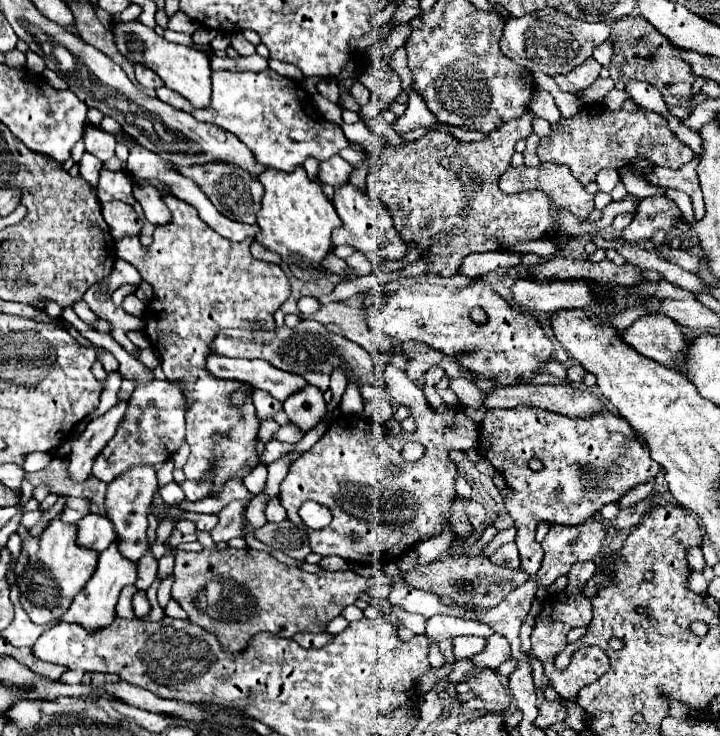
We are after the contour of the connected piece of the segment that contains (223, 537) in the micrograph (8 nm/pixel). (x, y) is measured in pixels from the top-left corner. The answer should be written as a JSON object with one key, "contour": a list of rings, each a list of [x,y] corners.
{"contour":[[[234,501],[230,505],[226,505],[218,517],[220,523],[210,531],[212,539],[218,541],[230,541],[234,537],[240,537],[240,525],[242,525],[242,509],[246,507],[244,501]]]}

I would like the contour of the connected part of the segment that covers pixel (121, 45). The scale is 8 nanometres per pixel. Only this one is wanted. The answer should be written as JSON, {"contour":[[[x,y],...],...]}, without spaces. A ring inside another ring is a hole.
{"contour":[[[112,15],[112,35],[114,45],[118,51],[134,65],[144,65],[158,73],[164,85],[188,101],[192,101],[196,107],[206,107],[210,101],[210,59],[196,49],[190,49],[186,45],[170,43],[164,37],[160,37],[152,27],[142,25],[138,19],[134,21],[122,21],[120,15]]]}

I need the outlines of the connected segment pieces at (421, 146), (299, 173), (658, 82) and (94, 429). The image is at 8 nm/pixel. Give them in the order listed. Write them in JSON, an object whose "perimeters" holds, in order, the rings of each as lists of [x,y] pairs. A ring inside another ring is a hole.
{"perimeters":[[[[528,109],[528,113],[524,113],[520,119],[514,119],[514,121],[510,121],[510,123],[500,125],[500,127],[498,127],[496,131],[492,131],[484,141],[478,141],[478,143],[464,143],[464,141],[458,141],[452,133],[446,133],[446,131],[440,131],[440,129],[430,129],[430,131],[428,131],[426,135],[422,135],[420,139],[410,141],[410,143],[402,143],[402,145],[398,145],[398,147],[392,147],[388,141],[382,143],[378,138],[379,145],[381,143],[382,153],[380,153],[380,157],[378,157],[378,163],[376,163],[376,165],[370,169],[370,173],[367,174],[366,189],[368,183],[370,195],[372,195],[374,199],[382,201],[382,203],[390,209],[390,213],[392,213],[392,217],[394,217],[394,225],[398,225],[398,233],[402,235],[402,239],[404,239],[406,243],[416,243],[416,247],[418,247],[418,251],[420,251],[420,259],[428,259],[428,269],[426,269],[426,273],[430,273],[430,275],[440,275],[440,277],[452,277],[452,275],[458,275],[458,267],[462,265],[462,259],[464,259],[466,255],[472,255],[472,253],[486,253],[486,251],[512,251],[514,245],[524,243],[524,241],[544,239],[544,237],[550,235],[552,231],[566,231],[570,237],[578,237],[578,235],[584,235],[584,233],[592,233],[592,231],[596,231],[596,229],[610,227],[610,225],[612,225],[612,219],[614,219],[618,213],[634,211],[634,201],[636,201],[636,199],[634,199],[632,195],[628,195],[624,201],[612,201],[612,203],[602,211],[600,221],[588,223],[588,221],[578,219],[576,215],[570,215],[570,211],[558,211],[558,207],[554,207],[552,199],[550,199],[546,193],[542,193],[542,191],[540,191],[540,193],[536,193],[536,191],[524,191],[524,193],[518,193],[518,195],[506,195],[506,193],[502,193],[500,187],[498,187],[498,179],[500,179],[500,175],[506,171],[506,167],[508,167],[508,161],[510,161],[510,157],[512,157],[512,153],[514,153],[514,143],[516,143],[518,139],[526,139],[526,137],[532,133],[532,119],[534,119],[534,117],[536,117],[536,115]]],[[[296,167],[292,173],[264,171],[258,179],[264,185],[264,197],[256,219],[260,227],[256,241],[266,249],[280,253],[282,261],[298,279],[310,281],[322,277],[322,259],[332,249],[330,233],[340,227],[340,217],[334,211],[332,201],[322,191],[322,183],[318,179],[310,179],[304,167]]],[[[628,15],[624,19],[614,21],[610,39],[614,41],[614,53],[610,61],[610,77],[614,81],[624,81],[624,83],[628,79],[648,81],[662,93],[664,101],[670,107],[692,105],[694,73],[690,71],[690,65],[684,59],[680,59],[680,49],[674,47],[674,43],[670,43],[670,39],[666,39],[662,33],[654,31],[654,27],[646,23],[646,19],[642,19],[640,15]]],[[[118,401],[110,411],[106,411],[102,417],[96,417],[88,423],[84,433],[72,441],[70,451],[70,475],[74,481],[82,481],[90,475],[94,455],[102,451],[102,447],[114,437],[114,431],[118,423],[126,415],[128,401]]]]}

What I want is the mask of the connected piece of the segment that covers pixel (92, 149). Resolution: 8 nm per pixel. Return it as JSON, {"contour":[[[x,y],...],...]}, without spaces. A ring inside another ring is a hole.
{"contour":[[[86,125],[84,127],[84,145],[86,145],[86,151],[96,155],[100,161],[108,161],[114,157],[114,147],[116,147],[116,137],[110,135],[110,133],[104,133],[102,129],[94,127],[94,125]]]}

